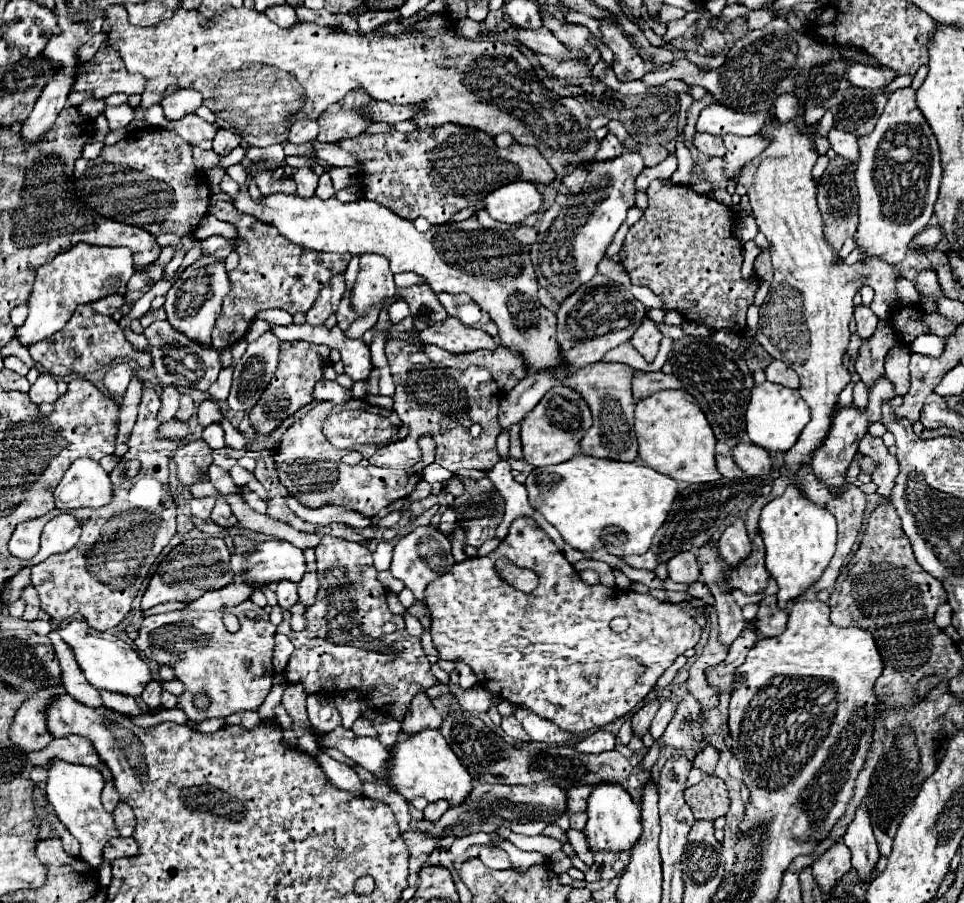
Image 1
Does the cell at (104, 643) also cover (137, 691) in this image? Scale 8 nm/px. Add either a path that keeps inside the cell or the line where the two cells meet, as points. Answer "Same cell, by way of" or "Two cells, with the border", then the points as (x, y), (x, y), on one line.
Same cell, by way of (124, 668)

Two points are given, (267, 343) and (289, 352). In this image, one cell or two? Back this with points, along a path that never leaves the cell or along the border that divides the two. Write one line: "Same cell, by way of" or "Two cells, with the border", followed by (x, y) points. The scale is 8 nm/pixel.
Two cells, with the border (249, 412), (259, 402), (261, 395), (267, 389), (277, 370), (280, 342)

